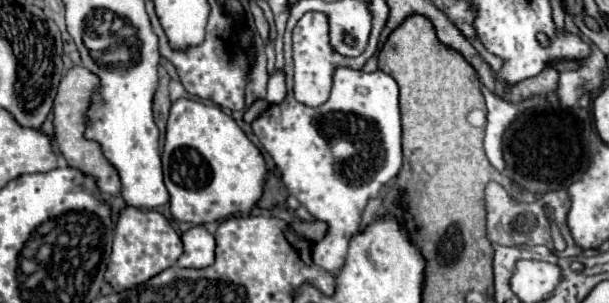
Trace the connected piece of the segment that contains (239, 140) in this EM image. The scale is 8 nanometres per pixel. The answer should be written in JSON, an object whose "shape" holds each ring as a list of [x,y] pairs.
{"shape":[[[179,99],[173,103],[167,119],[167,147],[163,147],[163,175],[165,185],[171,195],[171,215],[177,221],[187,221],[195,225],[221,221],[233,215],[249,215],[265,189],[267,165],[261,151],[247,139],[233,117],[225,115],[217,105],[207,105],[201,101]]]}

